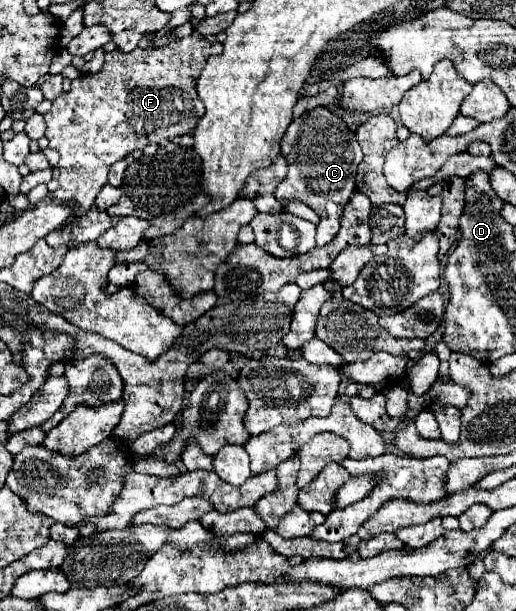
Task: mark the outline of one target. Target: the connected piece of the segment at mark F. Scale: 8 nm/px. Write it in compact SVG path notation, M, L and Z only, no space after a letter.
M173 30L167 32L171 36L169 44L157 48L135 48L133 52L113 50L105 54L105 64L97 74L83 74L73 80L71 90L67 94L57 96L51 110L45 114L47 130L45 136L49 138L49 146L57 148L61 154L59 160L59 188L53 192L55 200L73 200L75 220L81 218L87 208L93 206L95 196L107 184L107 172L117 162L123 160L129 152L137 148L145 148L147 144L159 144L161 140L173 140L177 136L189 134L203 114L203 104L195 92L195 80L199 78L207 58L211 54L219 54L223 46L219 42L207 42L197 36L177 38Z

